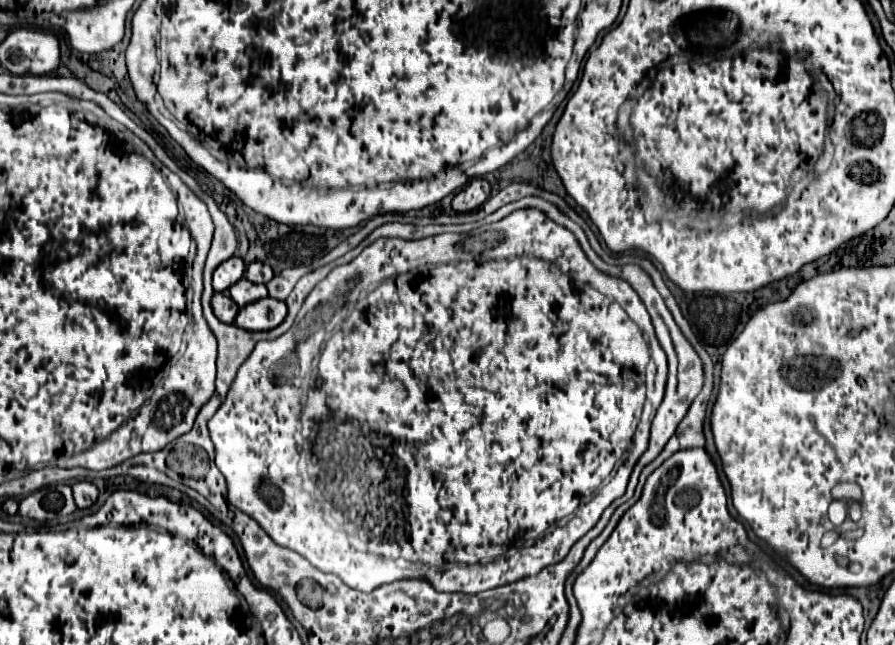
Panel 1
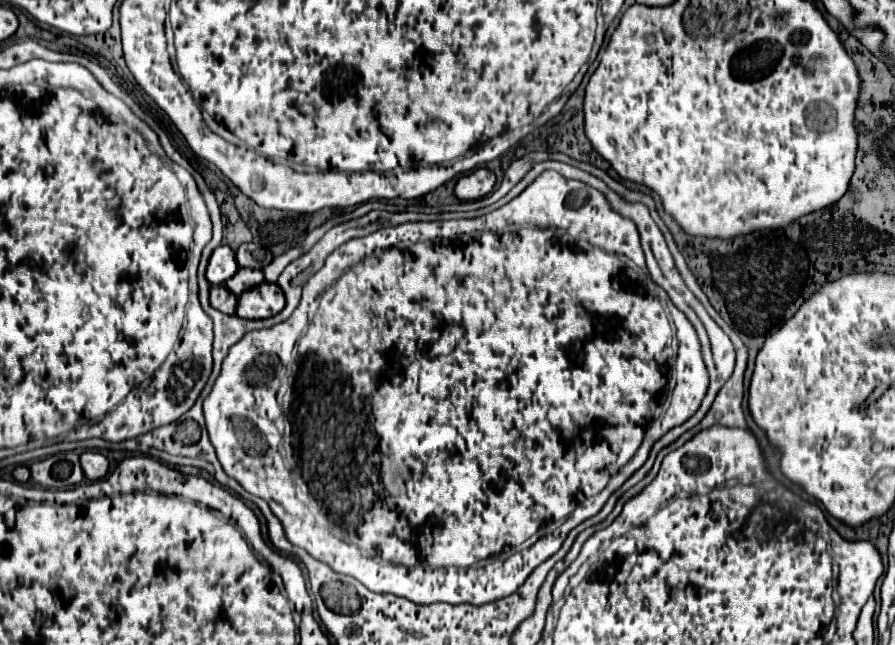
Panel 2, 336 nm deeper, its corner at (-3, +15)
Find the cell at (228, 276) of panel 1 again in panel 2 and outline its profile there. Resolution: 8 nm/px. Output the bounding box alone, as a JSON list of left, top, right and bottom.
[207,246,239,284]

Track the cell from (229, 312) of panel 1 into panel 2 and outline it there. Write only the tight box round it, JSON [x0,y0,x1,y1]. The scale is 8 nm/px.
[211,284,237,314]

